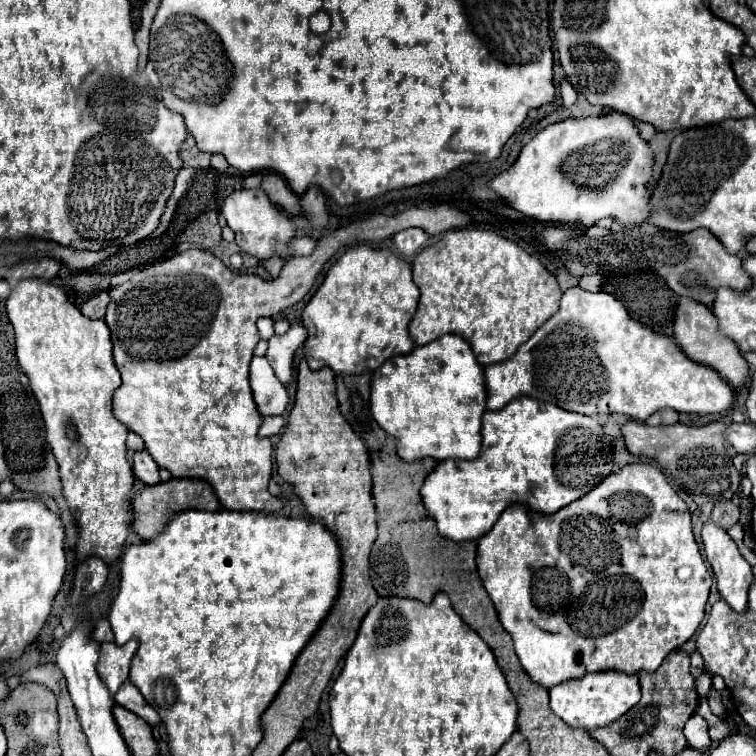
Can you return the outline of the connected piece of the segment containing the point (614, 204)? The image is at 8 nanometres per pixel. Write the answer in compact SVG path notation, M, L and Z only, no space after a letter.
M612 111L600 117L566 119L562 123L554 123L538 131L532 137L532 141L522 147L516 163L502 175L494 177L490 181L490 187L500 197L510 201L516 211L540 223L566 223L566 225L592 227L600 219L610 217L624 227L634 227L648 221L652 213L648 191L652 169L654 169L654 153L648 141L640 137L636 121L626 113Z

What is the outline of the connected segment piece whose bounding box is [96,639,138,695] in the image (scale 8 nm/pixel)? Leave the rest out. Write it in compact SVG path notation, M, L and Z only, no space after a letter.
M130 639L126 645L102 643L102 657L98 659L98 673L106 683L110 695L114 695L120 685L128 679L130 661L138 649L138 641Z

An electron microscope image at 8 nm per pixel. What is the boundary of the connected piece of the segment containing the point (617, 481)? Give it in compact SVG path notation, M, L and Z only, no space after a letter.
M632 463L622 467L620 471L608 475L596 489L592 489L588 495L580 497L578 501L566 505L554 515L542 515L542 513L530 513L522 505L510 505L500 519L494 523L494 527L478 539L478 553L476 553L476 565L482 579L484 589L488 591L498 619L502 627L510 633L514 641L514 651L524 667L524 671L530 675L532 681L554 687L568 679L578 679L586 673L598 673L598 671L622 671L622 673L638 673L638 671L656 671L664 657L684 645L700 627L704 619L704 607L710 595L712 577L706 569L706 563L700 555L698 543L694 541L692 523L690 523L690 511L688 505L682 501L682 497L672 489L672 485L666 481L664 473L650 463Z

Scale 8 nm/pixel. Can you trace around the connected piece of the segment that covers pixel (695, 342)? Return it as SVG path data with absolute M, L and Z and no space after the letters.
M680 297L680 303L676 309L676 319L674 319L674 337L676 337L676 343L680 345L680 349L690 359L716 369L720 373L720 377L726 379L736 391L746 389L748 361L742 357L742 353L738 351L734 341L730 341L730 337L722 337L722 333L718 333L718 321L706 305L692 301L688 297Z

